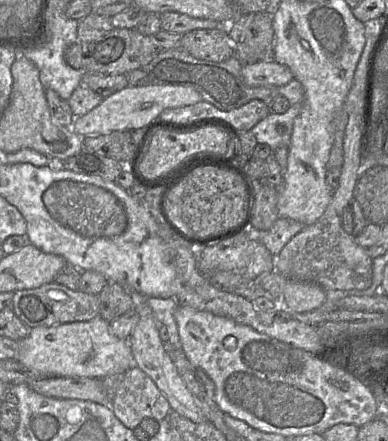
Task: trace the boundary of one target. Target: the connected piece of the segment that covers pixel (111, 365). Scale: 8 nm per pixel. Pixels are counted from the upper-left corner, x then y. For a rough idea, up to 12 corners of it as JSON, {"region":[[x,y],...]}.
{"region":[[101,316],[29,328],[17,361],[47,377],[136,367]]}

